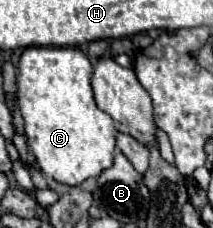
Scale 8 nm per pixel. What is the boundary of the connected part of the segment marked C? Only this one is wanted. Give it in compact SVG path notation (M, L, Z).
M27 47L19 57L17 69L19 109L25 119L27 143L39 169L73 187L113 165L117 129L93 99L93 67L87 55L69 47Z

